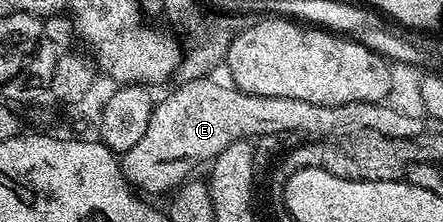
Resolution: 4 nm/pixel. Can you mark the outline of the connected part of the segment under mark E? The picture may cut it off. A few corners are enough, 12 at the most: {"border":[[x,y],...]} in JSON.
{"border":[[177,83],[122,153],[132,188],[176,189],[244,138],[422,136],[391,102],[317,106]]}

